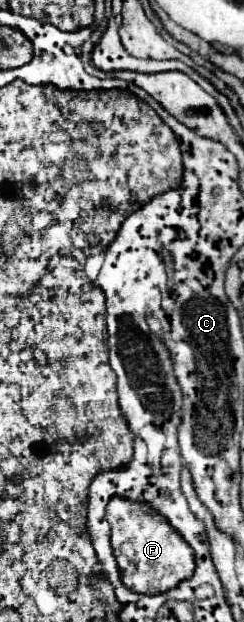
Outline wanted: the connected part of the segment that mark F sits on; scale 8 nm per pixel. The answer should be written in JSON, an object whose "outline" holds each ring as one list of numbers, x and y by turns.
{"outline":[[112,498,106,508,106,520,112,532,110,540,120,578,128,590,138,594,162,594,194,574,194,556,190,546,186,546,186,542,178,538,178,532,144,502]]}

